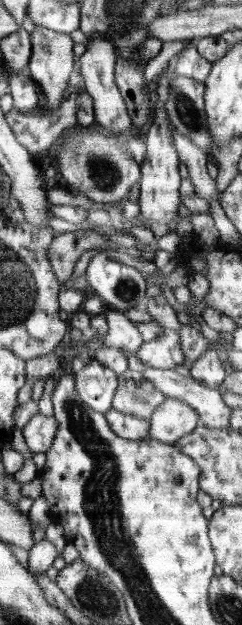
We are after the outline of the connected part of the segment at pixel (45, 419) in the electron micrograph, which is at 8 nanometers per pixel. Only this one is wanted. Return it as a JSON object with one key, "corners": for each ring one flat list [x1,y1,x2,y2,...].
{"corners":[[41,410,33,415,22,429,25,444,31,450,31,454,47,454,58,435,58,427,59,421,55,420,54,415,45,416,41,413]]}

